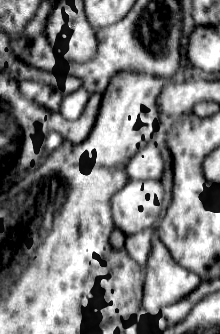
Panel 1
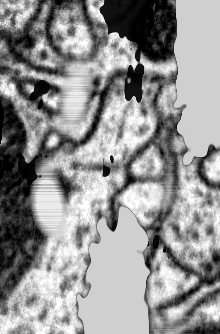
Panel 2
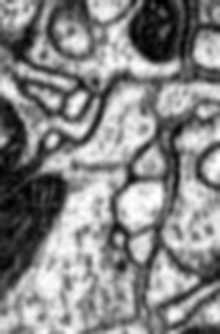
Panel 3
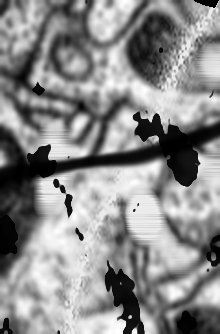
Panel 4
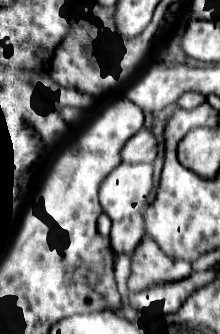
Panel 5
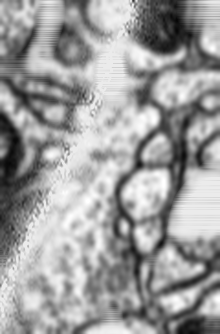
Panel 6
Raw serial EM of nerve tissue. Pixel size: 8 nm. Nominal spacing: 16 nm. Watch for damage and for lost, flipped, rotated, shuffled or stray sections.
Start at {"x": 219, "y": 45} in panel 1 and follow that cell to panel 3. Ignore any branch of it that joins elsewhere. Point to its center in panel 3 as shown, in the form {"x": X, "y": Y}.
{"x": 211, "y": 51}

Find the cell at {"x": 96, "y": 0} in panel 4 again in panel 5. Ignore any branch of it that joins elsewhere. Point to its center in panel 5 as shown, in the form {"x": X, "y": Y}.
{"x": 137, "y": 7}

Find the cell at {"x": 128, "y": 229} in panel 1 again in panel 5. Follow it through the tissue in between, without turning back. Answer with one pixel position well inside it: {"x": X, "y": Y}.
{"x": 124, "y": 192}

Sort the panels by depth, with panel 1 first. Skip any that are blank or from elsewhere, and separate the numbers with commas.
1, 2, 3, 4, 6, 5

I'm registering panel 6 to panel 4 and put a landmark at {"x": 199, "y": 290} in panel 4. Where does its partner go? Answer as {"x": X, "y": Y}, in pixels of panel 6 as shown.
{"x": 203, "y": 300}

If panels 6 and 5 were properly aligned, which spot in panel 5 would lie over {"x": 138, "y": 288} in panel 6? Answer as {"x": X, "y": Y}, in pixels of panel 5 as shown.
{"x": 115, "y": 285}

